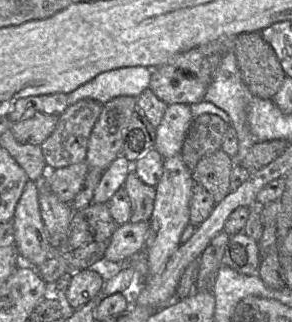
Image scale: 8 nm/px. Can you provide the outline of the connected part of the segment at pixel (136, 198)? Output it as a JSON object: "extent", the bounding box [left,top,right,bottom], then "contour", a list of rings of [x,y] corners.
{"extent":[123,167,155,222],"contour":[[[132,167],[123,188],[130,200],[131,216],[129,222],[148,222],[153,211],[155,188],[143,183]]]}

